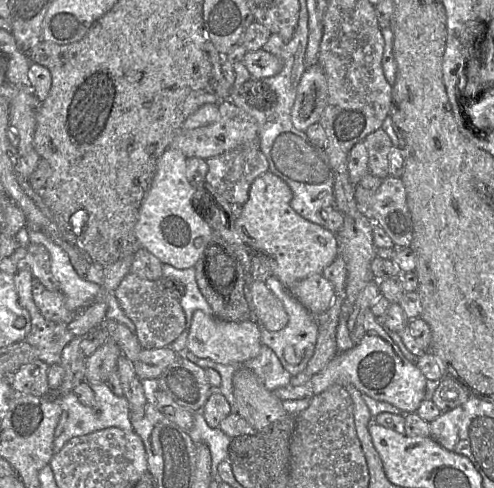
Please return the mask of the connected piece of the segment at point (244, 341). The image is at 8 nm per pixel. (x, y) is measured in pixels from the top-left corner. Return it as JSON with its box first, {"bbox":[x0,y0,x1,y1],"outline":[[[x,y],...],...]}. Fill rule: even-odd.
{"bbox":[186,310,261,364],"outline":[[[196,310],[192,315],[186,350],[198,358],[208,358],[221,364],[241,364],[257,357],[261,345],[259,326],[251,320],[228,322],[219,320],[201,310]]]}

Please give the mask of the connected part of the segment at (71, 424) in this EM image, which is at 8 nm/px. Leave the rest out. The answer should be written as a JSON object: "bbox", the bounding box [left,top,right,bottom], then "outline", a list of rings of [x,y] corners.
{"bbox":[54,383,133,454],"outline":[[[105,383],[90,384],[90,387],[95,395],[95,404],[93,407],[82,405],[73,391],[66,395],[62,395],[61,404],[63,409],[67,411],[68,417],[64,431],[60,436],[54,439],[54,454],[58,453],[67,442],[75,437],[80,437],[110,427],[121,428],[128,432],[133,430],[127,399],[124,396],[115,395]]]}

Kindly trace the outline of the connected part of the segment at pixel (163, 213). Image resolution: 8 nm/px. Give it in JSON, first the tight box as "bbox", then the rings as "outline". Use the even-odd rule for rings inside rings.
{"bbox":[134,147,213,269],"outline":[[[169,147],[164,151],[134,227],[140,248],[177,269],[194,267],[213,233],[199,202],[193,201],[196,189],[186,177],[186,159],[177,149]]]}

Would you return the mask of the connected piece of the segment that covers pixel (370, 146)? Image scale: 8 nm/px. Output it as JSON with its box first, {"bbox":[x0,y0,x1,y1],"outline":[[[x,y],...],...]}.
{"bbox":[364,128,393,179],"outline":[[[379,128],[368,134],[364,143],[368,153],[369,172],[384,179],[389,175],[389,154],[393,147],[391,139],[382,128]]]}

